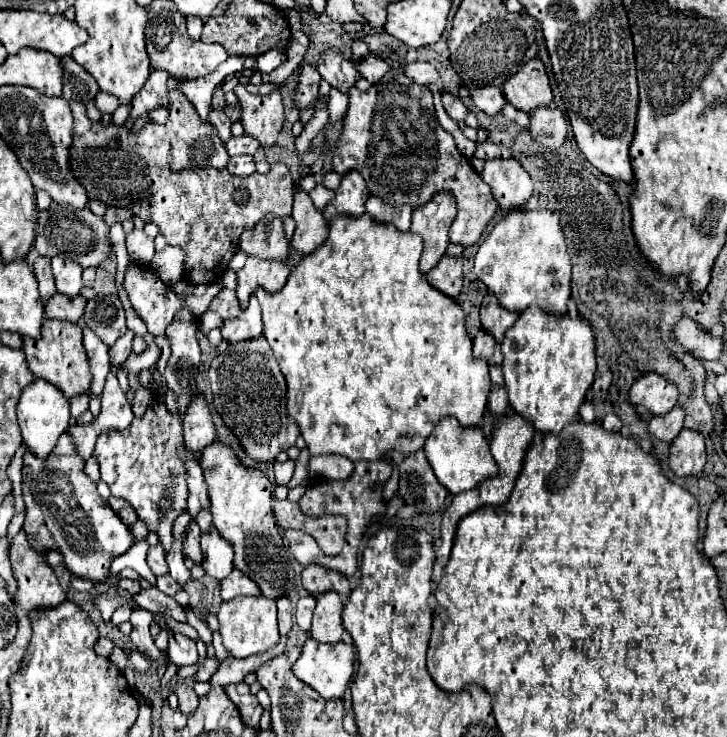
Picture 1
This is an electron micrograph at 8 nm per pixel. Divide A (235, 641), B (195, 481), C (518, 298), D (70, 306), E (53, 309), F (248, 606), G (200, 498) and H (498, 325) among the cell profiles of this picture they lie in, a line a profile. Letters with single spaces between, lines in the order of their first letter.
A F
B G
C
D E
H

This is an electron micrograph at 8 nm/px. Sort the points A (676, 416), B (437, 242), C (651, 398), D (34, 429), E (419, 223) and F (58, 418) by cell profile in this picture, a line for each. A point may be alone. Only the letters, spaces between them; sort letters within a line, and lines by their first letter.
A
B E
C
D F

